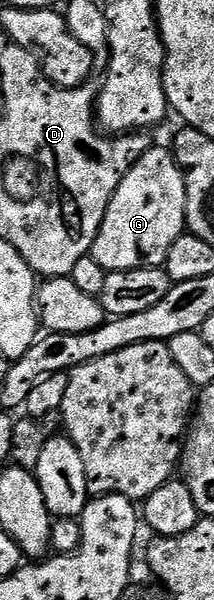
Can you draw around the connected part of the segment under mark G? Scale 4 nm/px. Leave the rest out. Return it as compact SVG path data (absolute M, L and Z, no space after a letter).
M159 144L152 145L129 168L129 172L121 180L117 192L113 192L113 200L109 200L109 208L105 212L105 220L91 246L90 257L101 264L108 272L113 270L139 270L142 266L162 267L169 256L169 248L183 235L187 225L187 179L183 169L177 164L174 153Z

